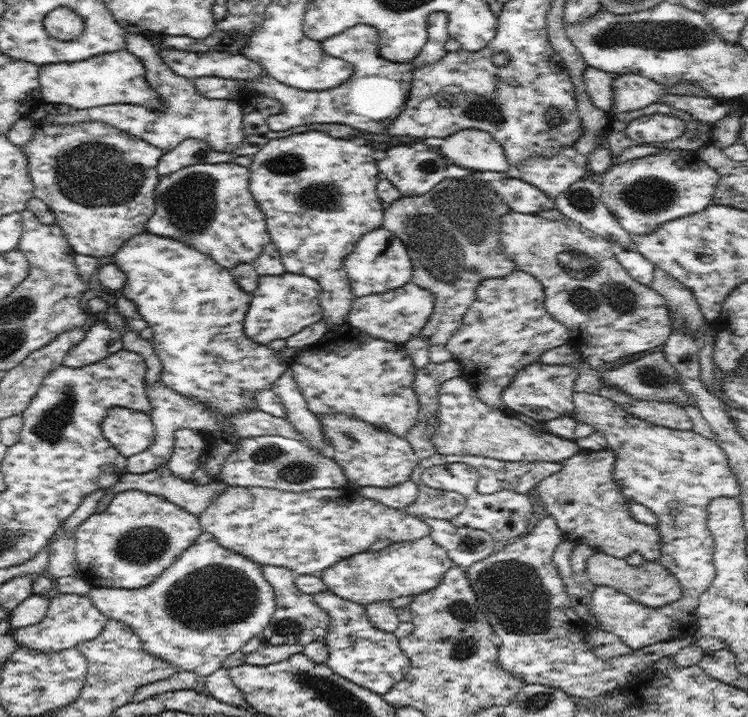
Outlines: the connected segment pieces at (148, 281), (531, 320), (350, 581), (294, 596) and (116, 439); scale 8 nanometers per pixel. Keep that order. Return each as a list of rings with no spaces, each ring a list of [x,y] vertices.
[[[146,231],[124,242],[124,245],[120,246],[118,252],[114,254],[113,263],[117,264],[118,268],[124,271],[126,277],[126,282],[122,287],[123,295],[137,306],[140,319],[144,319],[147,322],[147,326],[150,326],[150,328],[154,330],[150,342],[153,345],[154,355],[160,357],[161,365],[163,366],[160,379],[168,388],[181,394],[184,398],[195,398],[198,402],[207,404],[207,406],[211,408],[211,412],[215,412],[215,414],[219,414],[219,416],[233,416],[233,414],[237,414],[237,412],[244,412],[251,408],[257,408],[255,394],[261,390],[270,389],[271,384],[274,384],[274,382],[285,373],[285,370],[289,369],[289,364],[285,361],[284,357],[281,357],[278,351],[268,348],[265,344],[253,341],[251,338],[248,338],[248,335],[245,333],[243,322],[245,321],[245,316],[248,312],[251,298],[253,297],[252,294],[247,293],[235,281],[234,275],[230,270],[222,268],[208,255],[202,254],[202,252],[198,252],[196,248],[192,248],[192,246],[188,246],[188,244],[184,243],[185,242],[180,242],[173,238],[161,237]]]
[[[514,269],[503,277],[487,278],[475,292],[476,300],[464,313],[463,323],[446,348],[463,368],[463,377],[474,386],[482,402],[504,410],[501,397],[521,368],[538,363],[547,350],[566,344],[569,330],[545,307],[544,287],[523,270]]]
[[[428,535],[418,540],[394,542],[378,552],[368,550],[343,558],[319,575],[329,592],[339,598],[366,606],[371,602],[391,601],[396,598],[430,592],[439,586],[440,579],[454,563],[446,550]]]
[[[263,566],[264,578],[272,585],[275,593],[276,610],[268,626],[259,636],[249,640],[241,651],[247,655],[251,652],[274,645],[306,646],[311,642],[323,642],[328,632],[329,618],[327,614],[314,602],[314,596],[302,593],[296,587],[295,574],[284,566]]]
[[[112,407],[101,429],[105,439],[125,457],[146,451],[156,438],[150,414],[124,407]]]

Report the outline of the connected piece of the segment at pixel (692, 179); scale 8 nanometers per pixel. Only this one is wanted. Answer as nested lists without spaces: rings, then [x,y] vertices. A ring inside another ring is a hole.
[[[664,146],[660,154],[613,164],[600,176],[603,203],[635,238],[656,230],[664,222],[699,213],[713,204],[720,175],[697,153]]]

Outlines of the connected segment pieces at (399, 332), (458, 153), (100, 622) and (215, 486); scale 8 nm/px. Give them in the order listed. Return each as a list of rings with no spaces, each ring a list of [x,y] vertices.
[[[410,282],[385,293],[356,297],[351,305],[346,322],[377,339],[402,345],[421,334],[432,316],[435,298],[429,290]]]
[[[476,128],[459,130],[444,138],[444,144],[438,151],[451,163],[472,170],[508,172],[509,169],[503,146],[484,130]]]
[[[54,593],[50,596],[46,616],[40,622],[15,630],[16,642],[19,646],[27,646],[42,652],[60,652],[96,638],[104,630],[107,619],[94,606],[89,595]]]
[[[162,464],[162,466],[158,466],[156,470],[144,474],[127,472],[114,487],[107,490],[106,494],[101,497],[97,504],[96,513],[104,512],[111,503],[111,500],[116,497],[116,494],[128,490],[140,490],[140,492],[146,492],[146,494],[156,494],[156,496],[167,498],[170,502],[176,504],[176,506],[184,508],[186,512],[190,512],[190,514],[194,514],[194,516],[199,518],[200,514],[204,514],[204,510],[207,510],[207,506],[215,497],[218,496],[218,494],[222,494],[226,488],[228,488],[228,486],[224,486],[222,482],[216,480],[213,480],[210,484],[204,484],[204,486],[187,483],[179,477],[176,477],[175,474],[169,470],[167,464]]]

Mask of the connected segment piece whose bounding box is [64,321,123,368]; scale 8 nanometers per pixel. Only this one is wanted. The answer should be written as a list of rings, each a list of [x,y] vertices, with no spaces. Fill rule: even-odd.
[[[96,321],[85,334],[84,340],[70,349],[64,359],[64,365],[86,366],[123,348],[123,336],[106,321]]]

